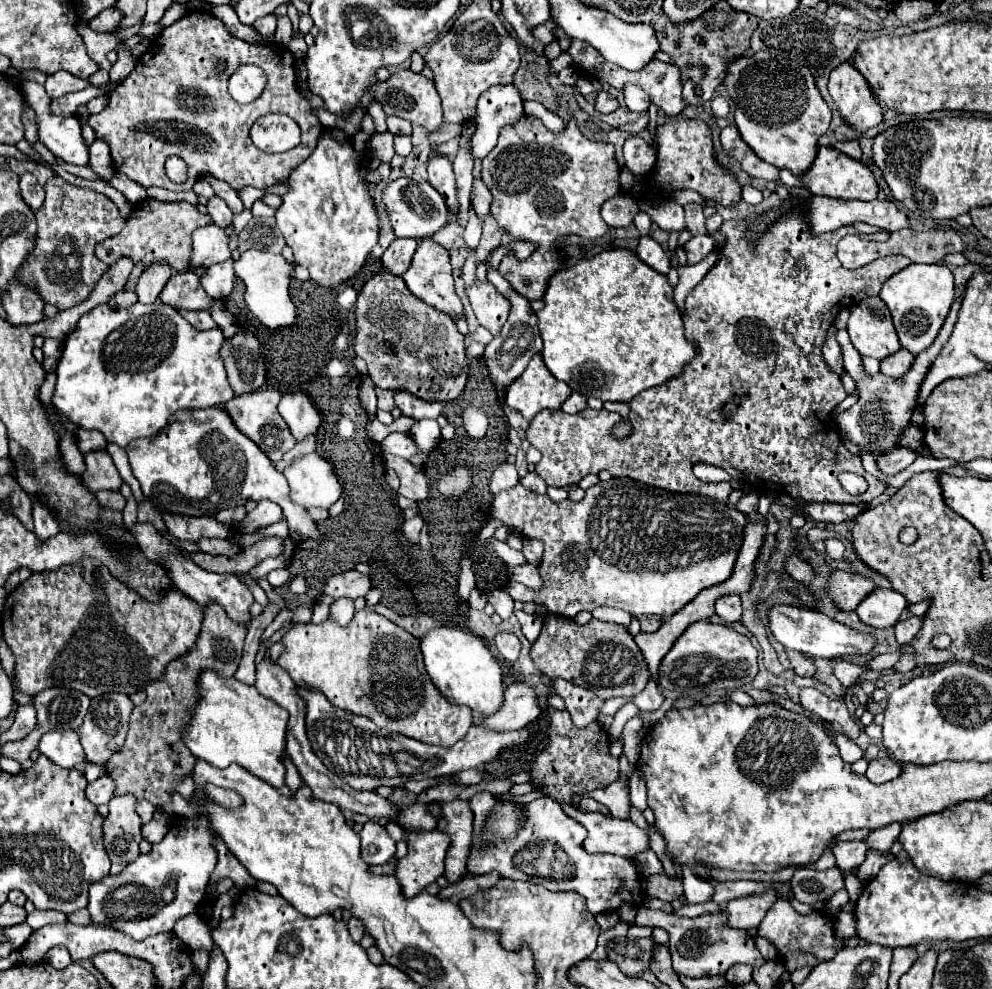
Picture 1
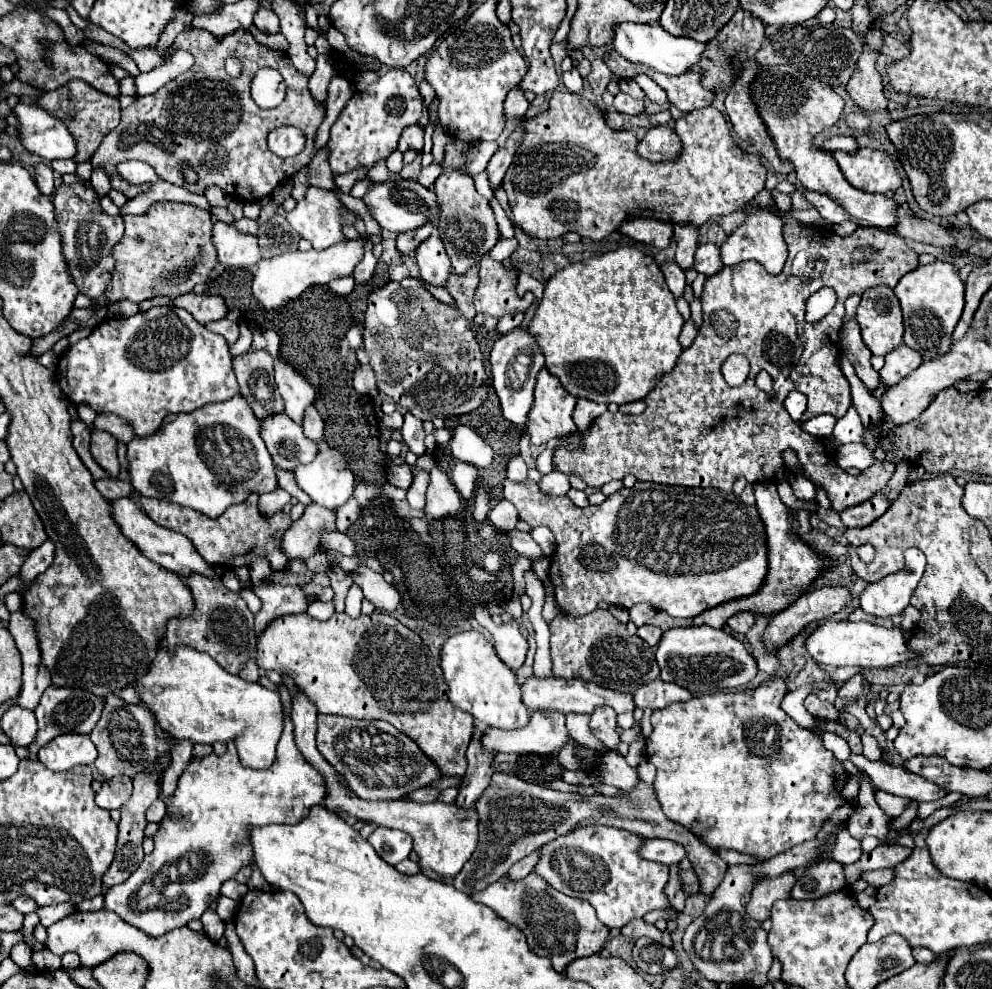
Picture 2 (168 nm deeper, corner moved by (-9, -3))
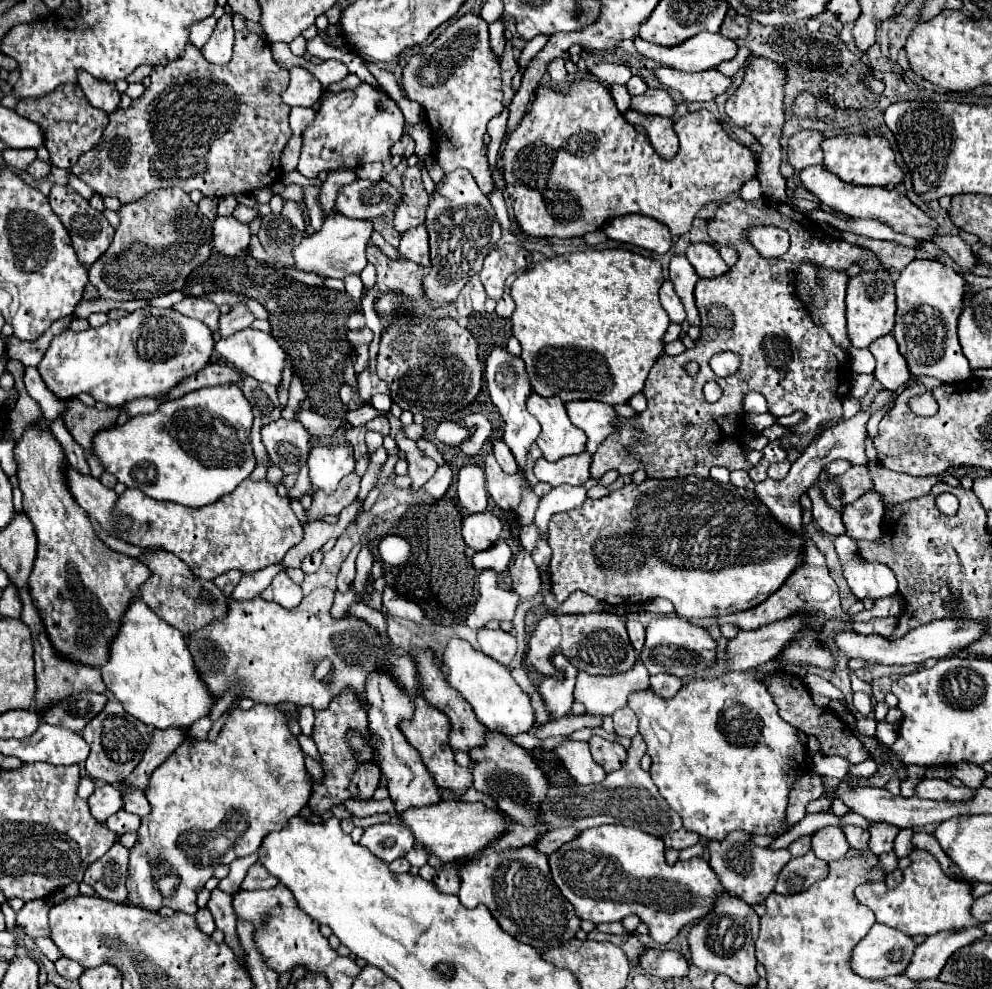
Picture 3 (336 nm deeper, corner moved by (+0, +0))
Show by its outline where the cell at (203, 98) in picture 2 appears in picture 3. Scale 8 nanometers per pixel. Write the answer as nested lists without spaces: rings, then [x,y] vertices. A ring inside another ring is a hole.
[[[233,15],[233,27],[233,60],[229,64],[215,66],[211,62],[205,62],[199,48],[189,44],[185,48],[185,54],[177,62],[155,68],[151,72],[151,86],[141,98],[133,100],[127,110],[117,110],[115,114],[111,114],[111,122],[103,132],[101,144],[83,154],[71,168],[71,174],[79,178],[83,174],[81,180],[87,182],[97,194],[115,196],[121,200],[121,204],[135,202],[157,188],[179,186],[187,194],[199,190],[203,192],[203,196],[223,198],[235,192],[253,192],[255,188],[279,182],[279,178],[283,176],[279,158],[291,138],[291,108],[281,100],[281,94],[289,82],[289,72],[277,66],[271,56],[269,42],[263,36],[251,32],[243,16]]]

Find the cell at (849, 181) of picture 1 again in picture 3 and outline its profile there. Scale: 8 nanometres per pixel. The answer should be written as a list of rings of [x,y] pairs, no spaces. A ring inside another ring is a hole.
[[[841,134],[833,138],[825,138],[821,150],[823,150],[823,166],[847,184],[889,186],[889,184],[899,184],[905,178],[903,170],[895,162],[895,152],[891,150],[885,136]]]

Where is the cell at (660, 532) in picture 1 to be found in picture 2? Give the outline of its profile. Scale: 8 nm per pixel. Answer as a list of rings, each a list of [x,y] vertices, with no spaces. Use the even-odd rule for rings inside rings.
[[[506,479],[504,499],[516,505],[520,519],[532,529],[540,525],[552,529],[556,537],[556,555],[550,565],[550,581],[554,585],[558,607],[572,617],[584,617],[604,601],[624,609],[638,603],[650,603],[654,609],[664,611],[670,617],[692,619],[724,601],[756,593],[768,571],[766,535],[756,507],[748,507],[734,493],[724,493],[720,489],[692,489],[636,481],[632,489],[622,487],[608,495],[602,505],[578,507],[568,497],[544,495],[532,479],[524,483]]]

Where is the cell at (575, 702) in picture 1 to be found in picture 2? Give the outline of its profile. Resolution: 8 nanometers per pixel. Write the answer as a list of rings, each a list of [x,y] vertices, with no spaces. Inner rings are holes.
[[[606,705],[596,707],[594,713],[590,715],[590,729],[600,741],[604,741],[608,749],[614,749],[616,743],[620,741],[620,735],[616,733],[616,713],[612,707]]]

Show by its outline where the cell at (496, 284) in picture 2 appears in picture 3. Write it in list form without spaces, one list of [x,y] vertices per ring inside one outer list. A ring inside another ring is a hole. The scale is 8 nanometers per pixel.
[[[503,244],[491,250],[483,262],[483,270],[479,272],[479,278],[485,286],[485,292],[493,300],[501,300],[505,280],[511,274],[519,274],[527,270],[527,266],[533,262],[527,248],[517,244]]]

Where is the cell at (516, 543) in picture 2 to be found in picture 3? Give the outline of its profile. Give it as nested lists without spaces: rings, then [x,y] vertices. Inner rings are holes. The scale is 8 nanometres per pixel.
[[[521,550],[515,558],[515,562],[509,566],[511,578],[513,578],[513,590],[521,596],[521,600],[525,598],[533,598],[539,588],[541,588],[541,578],[539,578],[539,570],[533,562],[533,558]]]

